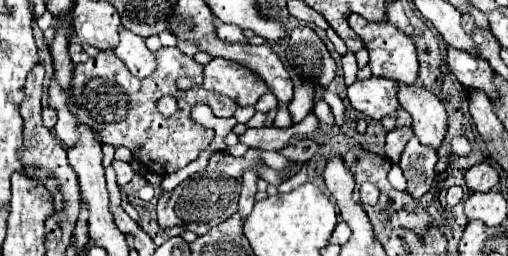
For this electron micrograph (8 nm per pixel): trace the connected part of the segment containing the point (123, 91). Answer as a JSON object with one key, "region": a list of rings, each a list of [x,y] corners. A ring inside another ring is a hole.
{"region":[[[161,47],[155,55],[157,69],[151,77],[145,79],[133,77],[111,51],[101,51],[97,57],[89,57],[85,63],[75,65],[73,69],[71,99],[77,107],[77,119],[93,129],[99,143],[107,143],[115,149],[127,147],[149,173],[169,175],[195,161],[213,139],[213,129],[195,123],[191,119],[191,109],[199,103],[205,103],[215,105],[215,117],[233,117],[239,105],[235,105],[235,101],[229,97],[205,91],[201,87],[203,67],[191,57],[185,57],[179,49]],[[183,75],[195,79],[197,85],[189,91],[179,91],[175,81]],[[163,95],[173,95],[177,99],[177,111],[171,117],[163,117],[157,111],[157,101]]]}

